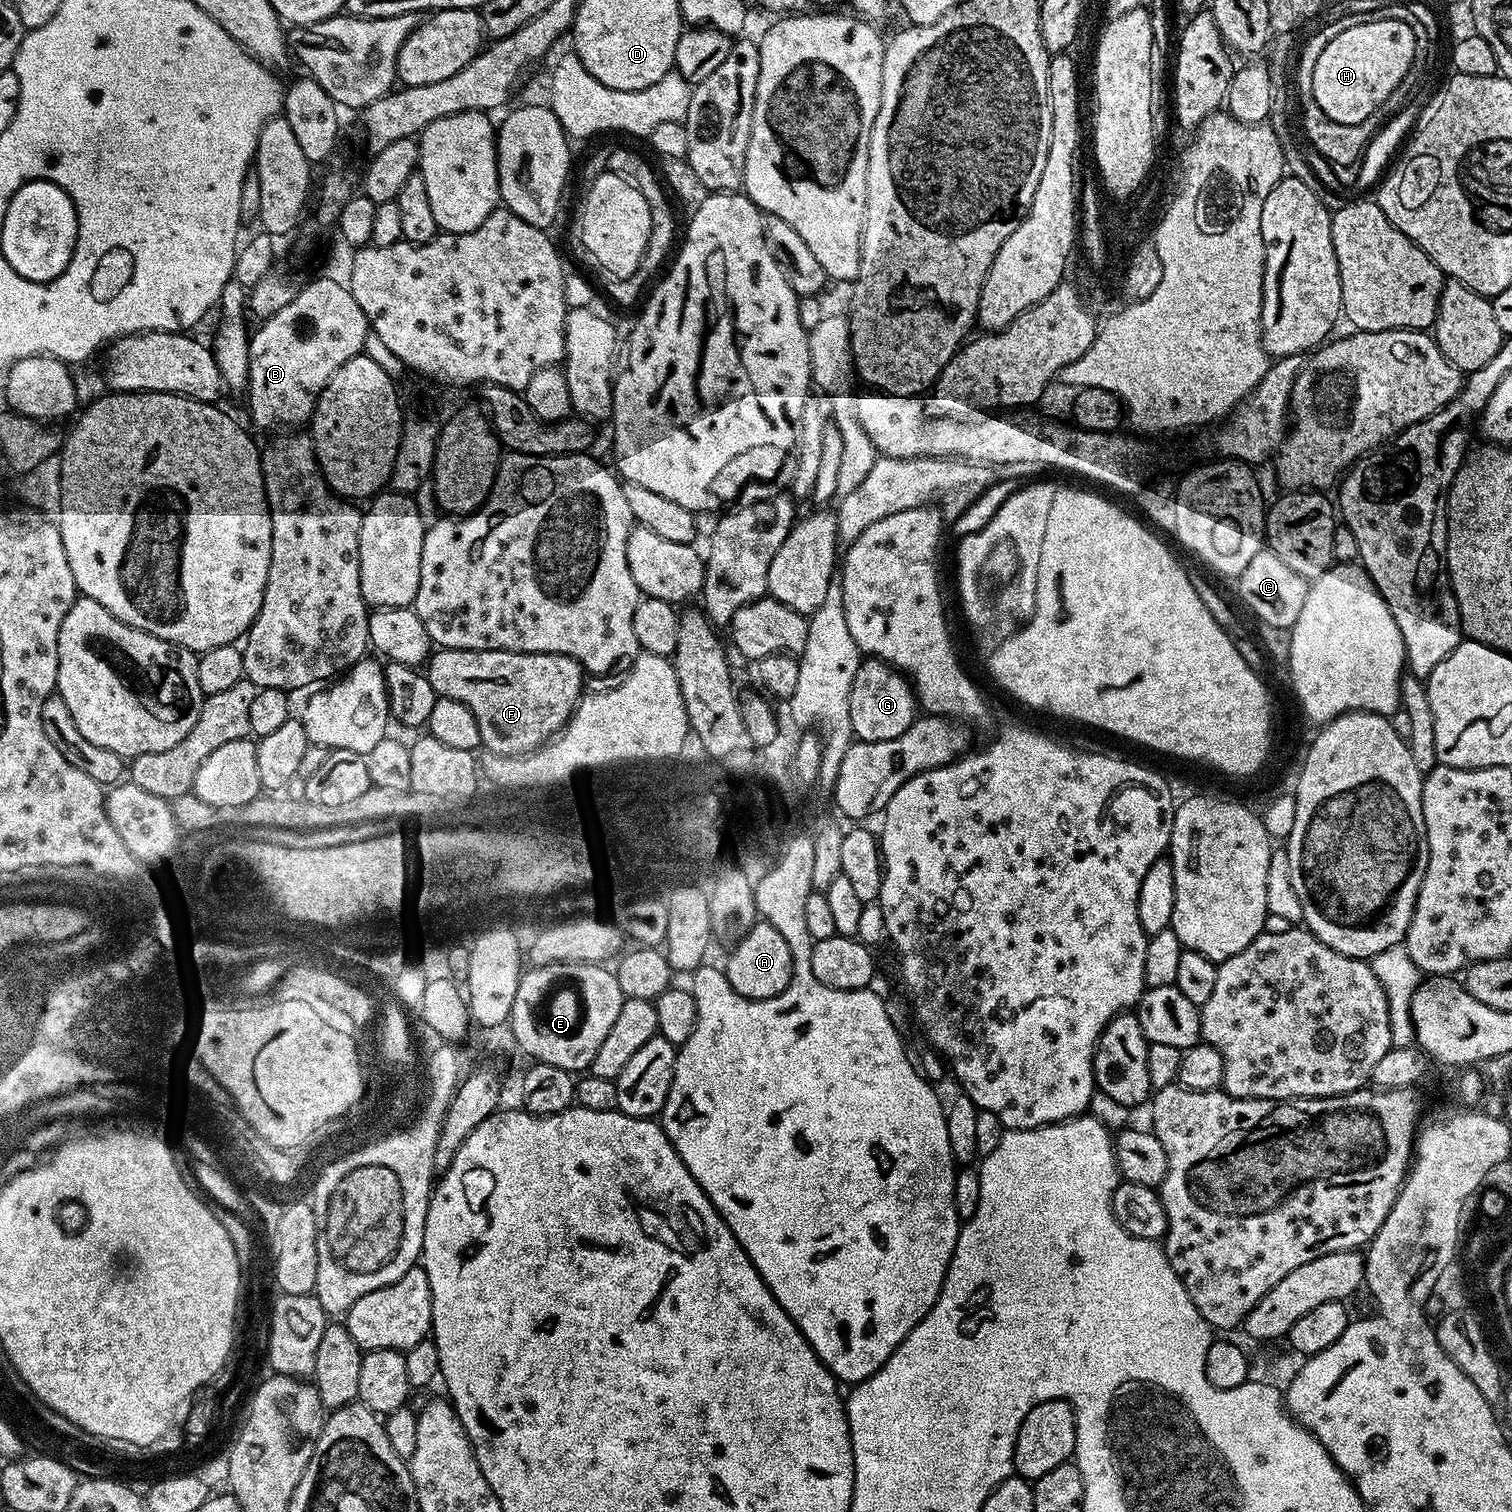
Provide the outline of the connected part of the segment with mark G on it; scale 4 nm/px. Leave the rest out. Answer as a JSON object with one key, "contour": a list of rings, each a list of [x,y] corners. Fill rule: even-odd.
{"contour":[[[875,658],[861,659],[854,686],[850,686],[852,734],[860,742],[886,742],[898,738],[918,716],[918,701],[911,679],[899,668]]]}

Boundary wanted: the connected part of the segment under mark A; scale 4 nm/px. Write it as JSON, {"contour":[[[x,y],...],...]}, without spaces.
{"contour":[[[758,922],[731,949],[728,964],[723,965],[724,975],[738,994],[751,1000],[765,1000],[781,996],[788,991],[792,978],[792,946],[789,937],[778,934],[770,922]]]}

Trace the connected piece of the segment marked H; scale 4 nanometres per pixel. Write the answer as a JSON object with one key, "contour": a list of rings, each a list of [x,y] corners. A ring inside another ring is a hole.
{"contour":[[[1386,19],[1342,30],[1318,54],[1311,96],[1334,122],[1353,124],[1374,114],[1406,78],[1415,56],[1415,32],[1406,23]]]}

